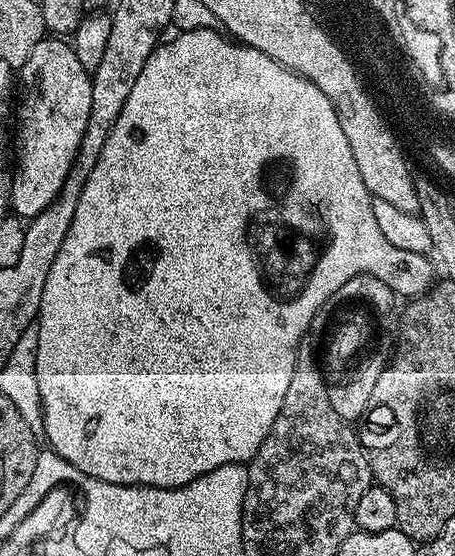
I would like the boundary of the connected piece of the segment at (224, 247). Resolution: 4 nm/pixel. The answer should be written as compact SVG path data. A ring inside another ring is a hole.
M194 28L194 29L192 29L192 30L191 30L191 32L182 32L182 33L180 33L180 34L179 34L179 36L174 36L174 37L172 37L172 38L171 38L171 40L170 40L170 41L168 41L168 40L169 40L169 39L167 39L167 40L166 40L166 41L165 41L165 42L162 42L162 43L159 43L159 45L158 45L158 47L157 47L157 48L155 48L155 50L154 50L154 53L152 53L152 54L151 54L151 56L150 56L150 57L149 57L149 58L148 58L148 62L144 62L144 70L140 70L140 74L139 74L139 75L138 75L138 77L137 77L137 78L136 78L136 83L135 83L135 84L134 84L134 85L132 85L132 91L130 91L130 92L129 92L129 94L128 94L128 102L124 102L124 110L120 110L120 118L116 118L116 126L112 126L112 134L108 134L108 142L104 142L104 150L100 150L100 158L96 158L96 166L92 166L92 174L88 174L88 178L87 178L87 179L86 179L86 181L85 181L85 182L84 182L84 186L83 186L83 187L82 187L82 193L81 193L81 194L80 194L80 202L76 202L76 214L72 214L72 226L68 226L68 235L66 235L66 236L65 236L65 238L64 238L64 242L63 242L63 244L62 244L62 245L61 245L61 246L60 246L60 250L59 250L59 252L58 252L58 253L57 253L57 254L56 254L56 262L52 262L52 270L48 270L48 282L44 282L44 294L43 294L43 295L42 295L42 301L41 301L41 302L40 302L40 310L39 310L39 311L38 311L38 319L37 319L37 321L36 321L36 327L37 327L37 329L38 329L38 345L37 345L37 346L36 346L36 386L40 386L40 402L41 402L41 403L42 403L42 432L43 432L43 433L44 433L44 437L45 437L45 436L46 436L46 440L47 440L47 442L48 442L48 443L50 443L50 444L47 444L47 445L49 445L49 447L50 447L50 448L51 448L51 449L52 449L52 450L53 450L53 452L55 452L55 453L56 453L56 454L60 454L60 458L64 458L64 459L65 459L65 460L66 460L66 461L68 461L68 462L69 462L69 463L70 463L70 464L71 464L71 465L72 465L72 466L76 466L76 470L80 470L80 471L81 471L81 472L83 472L83 473L84 473L84 474L88 474L88 475L89 475L89 476L94 476L94 477L96 477L96 479L97 479L97 480L103 480L103 481L104 481L104 482L112 482L112 483L113 483L113 484L143 484L143 485L144 485L144 486L148 486L148 487L149 487L149 488L179 488L179 487L180 487L180 486L184 486L184 485L185 485L185 484L187 484L187 483L188 483L188 482L192 482L192 481L193 481L193 480L195 480L195 479L196 479L196 478L200 478L200 477L201 477L201 476L203 476L203 475L204 475L204 474L208 474L208 473L209 473L209 472L211 472L211 471L212 471L212 470L216 470L216 469L217 469L217 468L219 468L219 467L220 467L220 466L228 466L228 465L229 465L229 464L246 464L246 463L247 463L247 462L249 462L249 461L250 461L250 459L252 459L252 458L253 458L253 456L254 456L254 455L255 455L255 454L256 454L256 450L260 450L260 446L261 446L261 445L262 445L262 443L263 443L263 442L264 442L264 438L268 438L268 430L272 430L272 422L276 422L276 414L280 414L280 406L284 406L284 394L288 394L288 382L292 382L292 370L293 370L293 369L294 369L294 367L295 367L295 366L296 366L296 358L297 358L297 357L298 357L298 347L299 347L299 346L300 346L300 342L301 342L301 341L302 341L302 340L303 340L303 337L304 337L304 336L306 336L306 334L307 334L307 333L309 333L309 332L310 332L310 323L312 323L312 322L313 322L313 318L314 318L314 317L315 317L315 316L316 316L316 314L317 314L317 312L318 312L318 311L319 311L319 310L320 310L320 308L321 308L321 307L322 307L322 306L323 306L323 304L324 304L324 302L326 302L326 301L328 301L328 298L330 298L330 297L332 297L332 294L334 294L334 293L335 293L335 292L336 292L336 290L339 290L339 288L340 288L340 286L342 286L342 285L344 285L344 282L348 282L348 280L349 280L349 279L350 279L350 278L356 278L356 276L357 276L357 275L372 275L372 276L375 276L375 277L376 277L376 278L378 278L378 279L379 279L379 280L381 280L381 282L384 282L384 284L385 284L385 285L386 285L386 286L388 286L388 287L390 287L390 288L391 288L391 290L393 290L393 291L394 291L394 293L395 293L395 295L396 295L396 296L397 296L397 297L398 297L398 298L404 298L404 296L406 296L406 297L405 297L405 298L413 298L413 297L416 297L416 296L423 296L423 294L424 294L424 293L426 293L426 292L429 292L429 291L430 291L430 289L431 289L431 288L433 288L433 287L434 287L434 285L435 285L435 283L436 283L436 277L434 277L434 268L435 268L435 272L436 272L436 264L435 264L435 261L434 261L434 260L433 260L433 259L431 259L431 257L430 257L430 256L429 256L429 255L426 255L426 254L423 254L423 253L421 253L421 252L413 252L413 251L412 251L412 250L400 250L400 246L392 246L392 242L388 242L388 238L384 238L384 233L382 233L382 231L381 231L381 230L380 230L380 225L378 225L378 224L377 224L377 222L376 222L376 213L374 213L374 200L373 200L373 199L372 199L372 197L371 197L371 194L370 194L370 191L369 191L369 190L368 190L368 189L367 189L367 188L366 188L366 187L365 187L365 186L364 186L364 178L360 178L360 170L356 170L356 158L352 158L352 146L348 146L348 138L344 138L344 130L340 130L340 122L339 122L339 121L338 121L338 115L337 115L337 114L336 114L336 110L335 110L335 109L334 109L334 107L333 107L333 106L332 106L332 102L328 102L328 98L327 98L327 97L326 97L326 95L324 95L324 93L323 93L323 92L321 92L321 90L320 90L320 89L319 89L319 88L317 88L317 86L315 86L315 85L314 85L314 83L312 83L312 82L311 82L311 80L306 80L306 79L305 79L305 78L303 78L303 76L299 76L299 75L298 75L298 73L297 73L297 72L291 72L291 71L290 71L290 69L289 69L289 68L285 68L285 66L284 66L284 65L283 65L283 64L281 64L281 63L280 63L280 62L276 62L276 61L275 61L275 60L273 60L273 58L272 58L272 57L270 57L270 56L269 56L269 55L268 55L268 54L264 54L264 53L263 53L263 52L261 52L261 51L260 51L260 50L256 50L256 49L255 49L255 48L249 48L249 47L248 47L248 45L247 45L247 44L244 44L244 43L241 43L241 42L239 42L239 41L237 41L237 40L235 40L235 39L233 39L233 38L231 38L231 37L230 37L230 36L229 36L229 35L226 35L226 34L223 34L223 33L222 33L222 32L221 32L221 31L218 31L218 32L213 32L213 30L212 30L212 29L210 29L210 28ZM277 160L283 160L283 162L284 162L284 163L286 163L286 164L287 164L287 166L288 166L288 167L290 167L290 185L288 185L288 186L287 186L287 188L286 188L286 193L284 193L284 194L283 194L283 196L282 196L282 201L278 201L278 200L277 200L277 198L276 198L276 197L274 197L274 196L273 196L273 194L272 194L272 193L270 193L270 192L269 192L269 190L268 190L268 189L266 189L266 184L265 184L265 182L264 182L264 181L262 181L262 175L264 175L264 174L265 174L265 172L266 172L266 167L268 167L268 166L269 166L269 164L274 164L274 163L276 163L276 162L277 162ZM296 220L304 220L304 222L302 222L302 224L300 224L300 226L298 226L298 228L296 228L296 230L294 230L294 226L296 226Z

